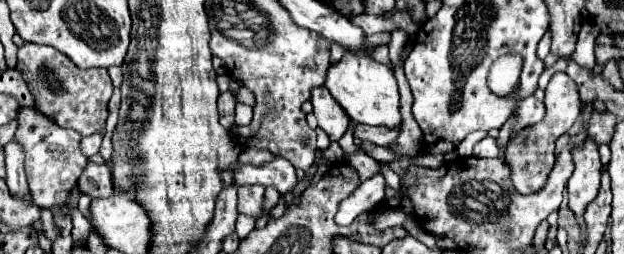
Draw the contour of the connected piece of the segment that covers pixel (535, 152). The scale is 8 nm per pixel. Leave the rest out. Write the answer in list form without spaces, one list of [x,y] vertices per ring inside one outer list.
[[[555,73],[545,89],[545,107],[547,107],[547,115],[543,121],[531,125],[529,133],[525,131],[517,135],[517,139],[513,143],[509,143],[505,159],[513,171],[513,185],[519,193],[535,193],[539,191],[545,181],[549,171],[555,165],[555,141],[557,137],[561,137],[563,133],[567,133],[571,129],[571,125],[577,121],[579,117],[579,107],[581,107],[581,99],[577,93],[577,85],[573,83],[573,79],[567,73]]]

